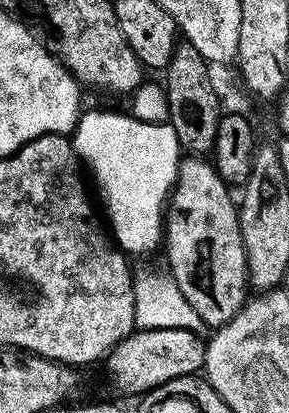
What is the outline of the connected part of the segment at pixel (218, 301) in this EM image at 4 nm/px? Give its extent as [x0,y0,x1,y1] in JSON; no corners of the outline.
[164,155,250,330]

